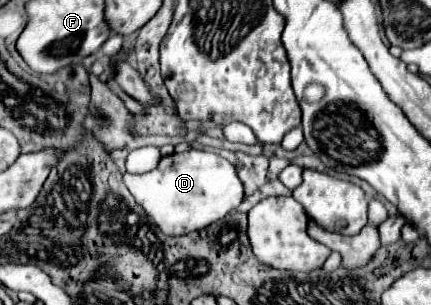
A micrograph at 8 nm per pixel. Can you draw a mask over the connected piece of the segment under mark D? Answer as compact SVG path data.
M183 151L163 157L155 171L145 175L123 175L125 187L165 235L187 235L223 219L243 201L243 183L235 167L209 151Z

